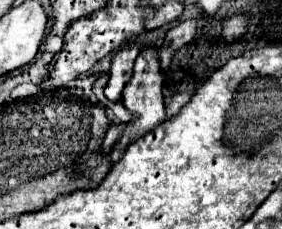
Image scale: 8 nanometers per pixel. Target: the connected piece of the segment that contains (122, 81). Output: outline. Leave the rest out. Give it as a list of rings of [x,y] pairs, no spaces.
[[[130,45],[126,49],[122,49],[120,53],[114,55],[112,59],[112,67],[110,67],[110,81],[104,89],[106,97],[112,103],[118,103],[122,99],[122,91],[126,87],[126,83],[132,77],[132,69],[134,69],[134,59],[138,57],[140,49],[136,45]]]

